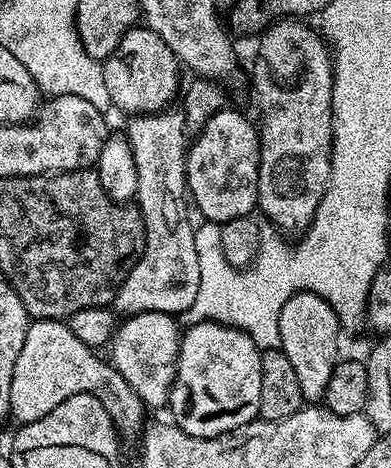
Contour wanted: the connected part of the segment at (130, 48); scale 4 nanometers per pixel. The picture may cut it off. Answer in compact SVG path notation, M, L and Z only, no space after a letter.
M138 24L126 32L118 47L104 60L102 70L112 105L126 110L129 116L156 114L158 110L166 109L176 94L178 97L183 86L181 63L171 48L159 40L156 32L144 24Z

